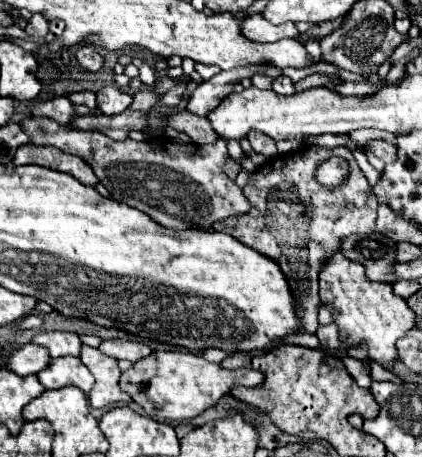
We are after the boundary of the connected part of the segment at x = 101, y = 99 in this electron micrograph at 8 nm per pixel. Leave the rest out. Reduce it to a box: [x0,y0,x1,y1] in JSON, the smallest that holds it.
[97,87,133,115]

